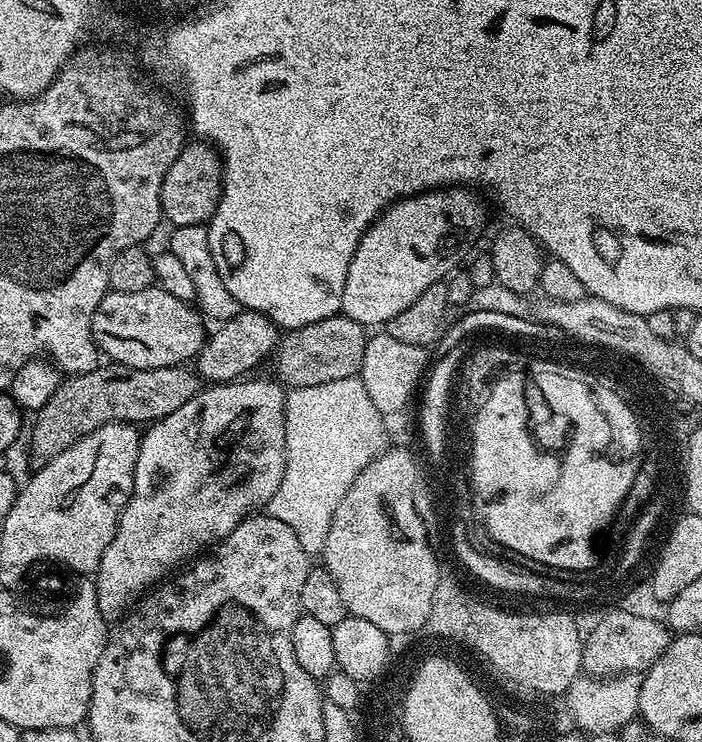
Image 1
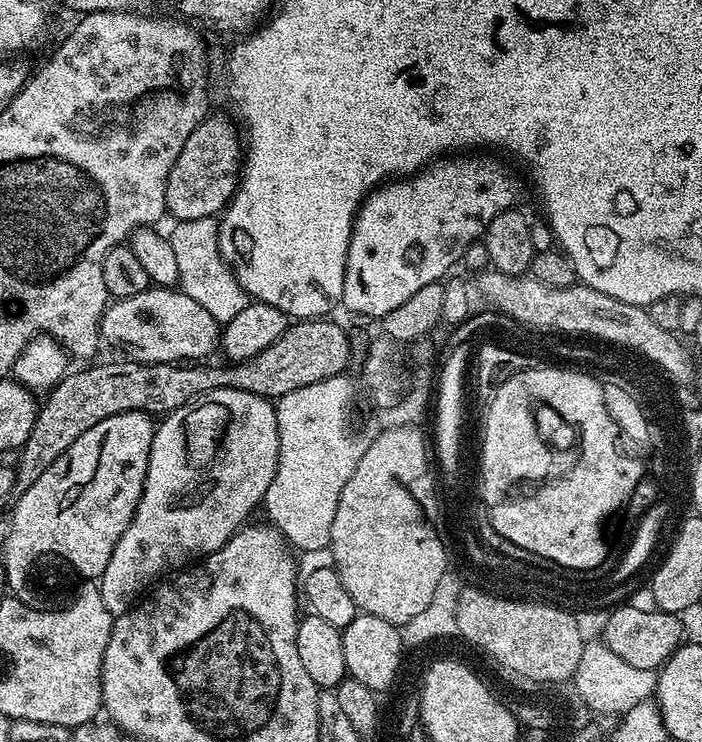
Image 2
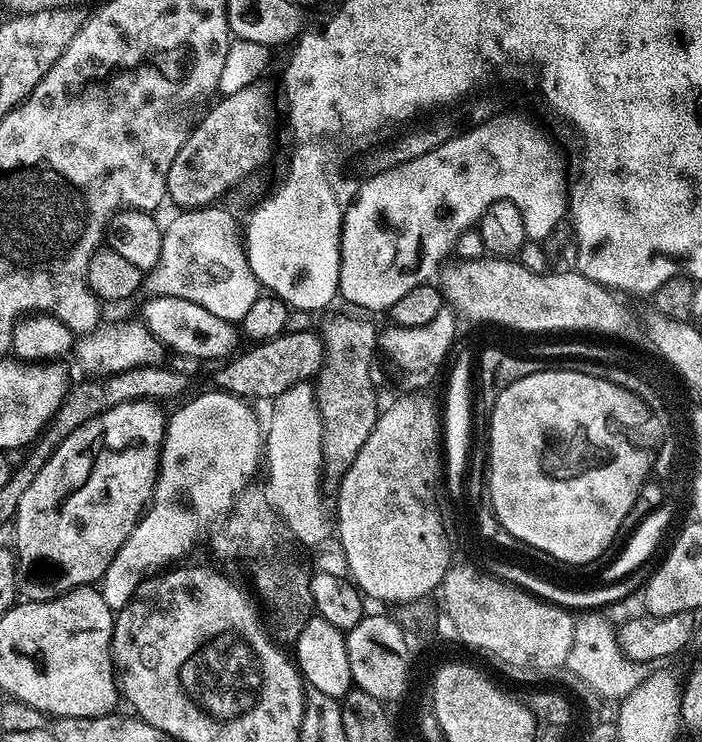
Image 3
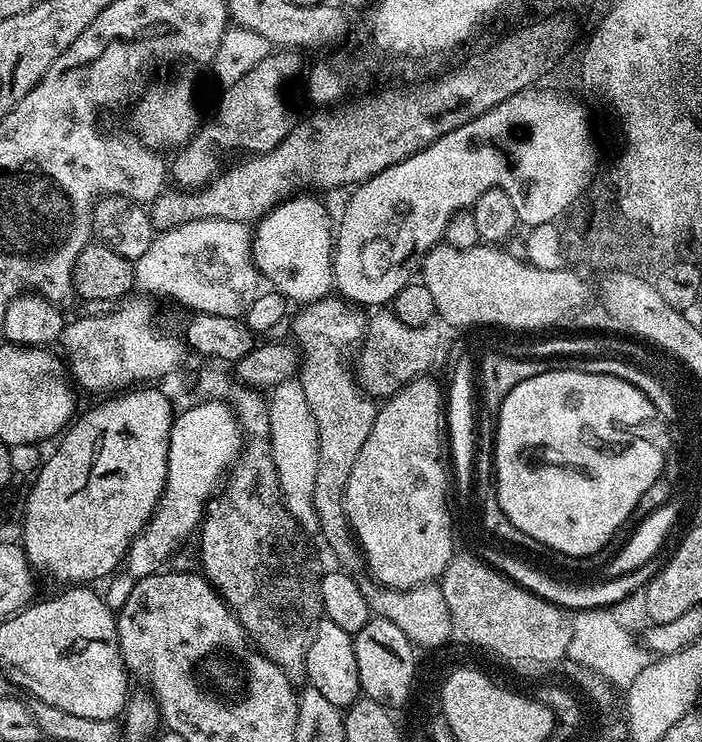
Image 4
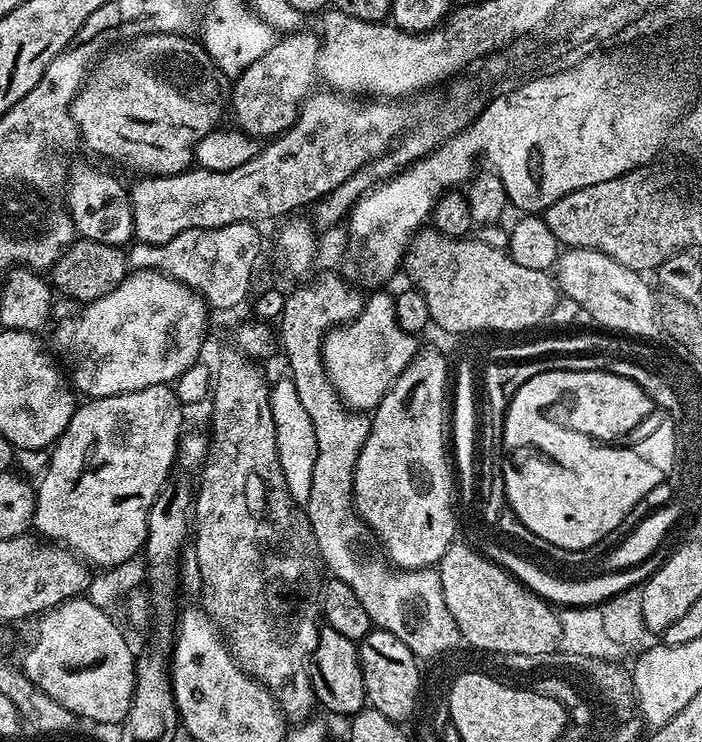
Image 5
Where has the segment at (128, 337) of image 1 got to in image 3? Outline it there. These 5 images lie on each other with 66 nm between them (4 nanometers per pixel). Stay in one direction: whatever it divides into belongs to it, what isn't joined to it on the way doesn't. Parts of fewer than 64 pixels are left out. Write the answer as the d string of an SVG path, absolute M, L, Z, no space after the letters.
M149 295L146 300L142 323L165 349L173 348L178 355L189 356L192 360L216 360L215 362L223 361L237 351L238 328L235 323L223 321L185 298Z

